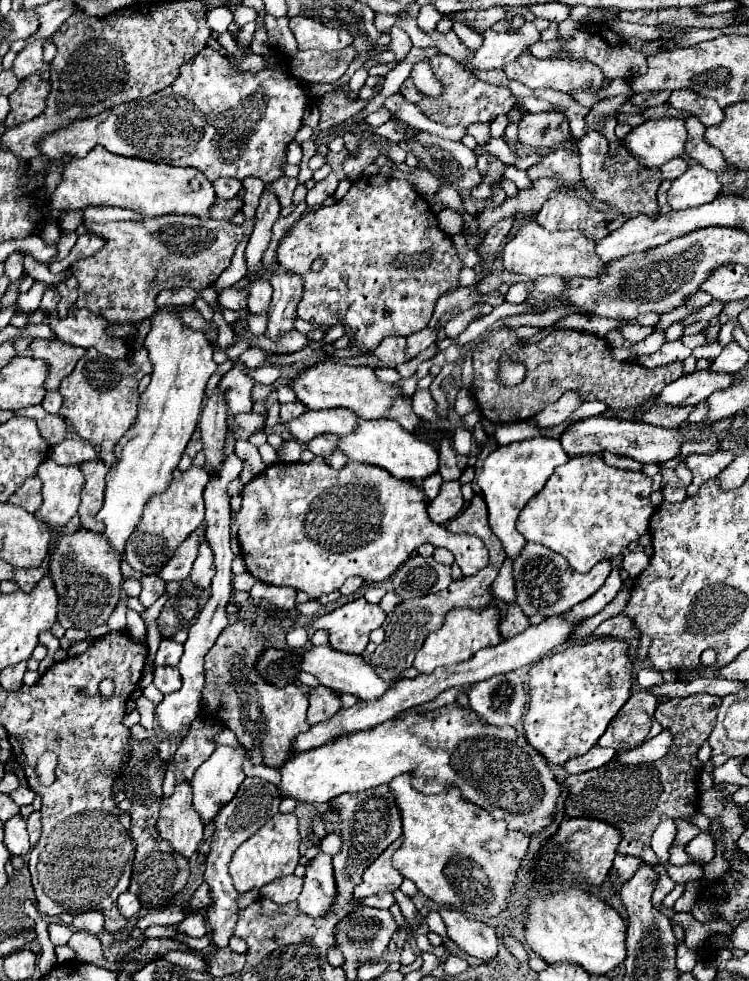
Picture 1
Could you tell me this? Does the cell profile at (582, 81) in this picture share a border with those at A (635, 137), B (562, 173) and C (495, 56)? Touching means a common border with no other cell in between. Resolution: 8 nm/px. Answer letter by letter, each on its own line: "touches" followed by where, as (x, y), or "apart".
A: apart
B: apart
C: touches (515, 58)

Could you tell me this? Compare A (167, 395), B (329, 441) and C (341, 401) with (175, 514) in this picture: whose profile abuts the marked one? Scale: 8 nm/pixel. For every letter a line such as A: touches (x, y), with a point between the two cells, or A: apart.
A: touches (143, 508)
B: apart
C: apart

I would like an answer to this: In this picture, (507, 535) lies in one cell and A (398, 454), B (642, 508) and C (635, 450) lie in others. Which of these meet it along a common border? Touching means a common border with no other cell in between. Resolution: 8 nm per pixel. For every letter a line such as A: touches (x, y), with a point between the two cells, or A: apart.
A: apart
B: touches (534, 497)
C: touches (563, 448)

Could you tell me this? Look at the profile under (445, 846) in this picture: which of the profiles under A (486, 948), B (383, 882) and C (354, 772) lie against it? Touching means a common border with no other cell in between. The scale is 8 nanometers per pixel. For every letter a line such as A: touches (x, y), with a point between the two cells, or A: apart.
A: touches (464, 914)
B: touches (392, 857)
C: touches (444, 791)

